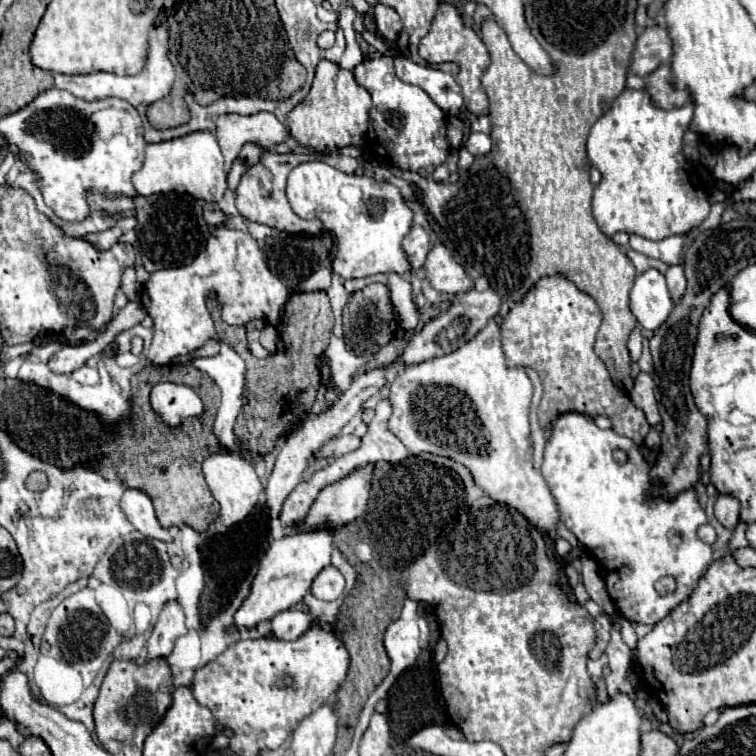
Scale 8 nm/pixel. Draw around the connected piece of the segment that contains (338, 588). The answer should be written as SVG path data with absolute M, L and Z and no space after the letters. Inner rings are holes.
M333 565L325 567L313 581L311 585L311 593L319 599L327 599L327 601L333 601L337 597L343 595L343 589L345 589L345 579L341 575L339 569L335 569Z

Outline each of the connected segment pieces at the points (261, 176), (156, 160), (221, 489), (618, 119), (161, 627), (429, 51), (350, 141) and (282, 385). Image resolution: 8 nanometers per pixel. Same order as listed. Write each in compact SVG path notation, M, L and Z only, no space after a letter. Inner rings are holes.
M265 151L259 165L253 165L243 177L241 183L237 187L237 211L255 223L261 225L269 225L273 229L279 231L287 231L287 233L309 233L309 235L319 235L323 225L321 221L307 221L301 219L293 213L291 205L287 203L285 197L285 183L287 183L287 175L291 173L291 169L295 169L301 163L301 155L295 153L287 153L287 155L277 155L277 153L269 153Z
M197 131L169 141L147 143L143 167L133 175L133 187L143 197L175 191L189 193L203 201L219 201L227 189L227 175L223 171L223 155L215 135L209 131Z
M225 453L225 455L211 455L203 461L203 475L207 479L207 485L213 493L213 497L217 499L217 503L221 505L221 513L219 513L219 521L225 527L231 527L235 523L241 523L259 503L259 495L261 495L261 481L255 473L255 469L251 467L251 463L247 463L245 459L241 459L235 453Z
M625 89L615 99L607 115L599 119L599 135L589 135L587 157L589 165L601 171L601 183L593 191L593 217L607 237L623 231L629 235L635 233L645 239L659 241L671 235L685 235L705 221L711 207L709 195L701 189L701 185L693 183L695 171L685 169L687 161L683 155L683 135L689 129L693 111L693 101L685 103L683 107L665 111L653 105L651 95L645 89Z
M167 601L159 613L153 633L147 641L147 659L167 657L173 651L175 639L187 633L185 611L179 601Z
M439 3L437 13L433 17L433 25L431 25L429 33L419 43L419 55L431 65L447 63L447 61L457 63L459 65L459 75L456 76L456 80L461 87L461 91L463 91L465 107L471 113L487 113L487 95L481 89L479 79L485 73L485 69L489 67L489 53L487 53L483 41L479 39L479 35L463 23L459 11L453 5Z
M321 61L309 95L287 115L289 135L303 147L315 153L329 153L343 147L361 147L369 127L371 95L355 83L351 71L341 69L331 61Z
M325 291L315 293L293 293L287 299L287 311L283 319L287 319L287 349L283 353L271 353L265 359L257 359L249 351L245 327L231 327L219 321L217 313L215 327L219 341L231 345L247 365L245 379L245 405L235 423L235 437L241 443L245 455L267 455L275 449L279 437L287 437L293 427L297 427L317 399L317 391L321 385L319 359L327 351L329 337L333 331L333 311L329 307L329 297ZM293 301L293 303L291 303ZM287 393L297 393L289 399Z

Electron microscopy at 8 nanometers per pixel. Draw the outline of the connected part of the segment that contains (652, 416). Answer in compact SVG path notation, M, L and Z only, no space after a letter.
M639 373L635 377L635 387L629 395L631 395L631 401L637 405L637 409L641 409L645 413L647 423L655 427L661 421L661 415L659 415L657 403L655 403L655 397L653 397L653 379L651 379L651 375Z

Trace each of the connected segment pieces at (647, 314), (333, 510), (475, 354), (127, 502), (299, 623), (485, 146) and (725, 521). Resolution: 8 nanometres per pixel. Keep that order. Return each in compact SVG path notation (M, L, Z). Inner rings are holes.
M647 269L637 275L631 287L631 309L641 327L659 329L659 325L669 317L673 303L665 285L665 275L657 269Z
M363 465L361 469L355 469L353 473L349 473L349 477L343 477L341 481L335 481L333 485L327 485L325 489L321 489L321 493L317 495L317 501L313 503L313 507L309 509L309 513L301 525L301 529L315 529L315 527L327 527L327 525L341 527L341 525L347 525L347 523L359 519L367 509L373 469L375 469L375 465Z
M495 319L451 355L403 367L391 383L393 415L389 431L413 453L423 451L463 463L475 483L497 503L521 511L539 531L555 537L559 511L555 499L531 463L529 405L533 385L523 367L507 367Z
M125 489L123 497L121 497L121 509L125 511L131 525L139 533L143 533L145 537L159 539L159 541L165 541L165 543L173 541L171 533L159 525L159 521L155 517L155 511L153 511L153 503L143 491Z
M281 611L271 619L273 637L293 641L299 635L303 635L311 625L315 617L307 611Z
M471 133L465 143L465 149L471 155L485 155L491 151L491 137L485 133Z
M719 493L717 495L717 501L715 501L715 517L719 519L719 523L727 529L733 529L739 521L739 501L733 497L733 495L723 495Z

